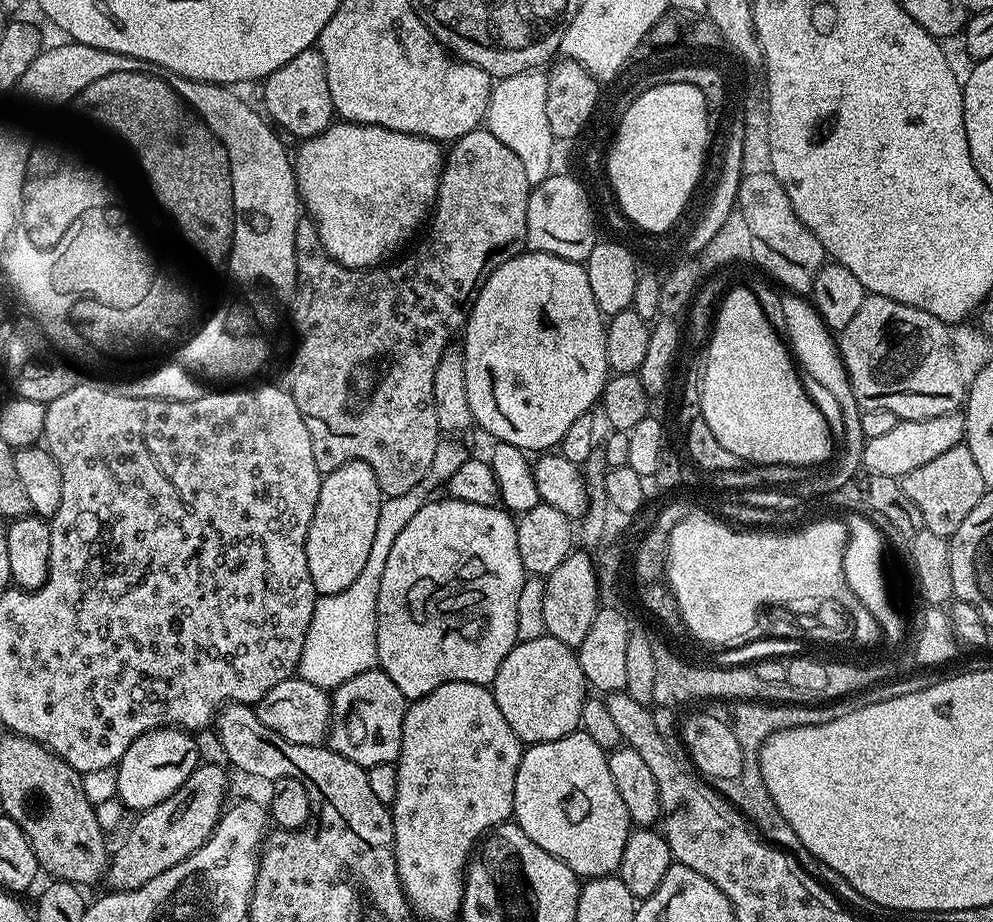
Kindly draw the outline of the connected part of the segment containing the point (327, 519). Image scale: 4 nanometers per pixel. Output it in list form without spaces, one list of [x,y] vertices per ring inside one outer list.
[[[361,460],[346,462],[321,479],[318,506],[314,506],[314,518],[306,538],[306,566],[310,566],[310,578],[320,596],[346,590],[362,574],[362,566],[370,558],[370,546],[374,546],[381,499],[374,470]]]

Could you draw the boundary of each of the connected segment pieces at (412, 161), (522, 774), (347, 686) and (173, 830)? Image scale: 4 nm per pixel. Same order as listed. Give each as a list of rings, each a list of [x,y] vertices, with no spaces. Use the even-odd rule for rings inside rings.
[[[333,122],[325,132],[317,136],[312,136],[309,140],[303,141],[299,146],[301,148],[297,152],[294,152],[294,167],[296,169],[296,184],[299,186],[303,207],[306,209],[307,215],[309,212],[313,216],[309,217],[315,222],[319,230],[320,240],[324,244],[324,249],[328,251],[332,259],[336,260],[342,266],[346,266],[347,268],[375,268],[383,265],[391,257],[388,256],[391,252],[397,251],[396,253],[399,253],[401,251],[399,248],[411,238],[412,231],[423,220],[425,223],[430,209],[436,203],[436,191],[440,188],[440,174],[444,170],[445,153],[437,141],[428,140],[425,136],[402,134],[398,130],[390,130],[389,128],[374,126],[373,124]]]
[[[582,730],[554,742],[542,742],[523,749],[518,774],[514,778],[512,816],[514,823],[535,844],[542,846],[542,850],[554,858],[566,862],[566,866],[570,866],[570,870],[574,870],[577,876],[591,878],[619,873],[622,850],[626,850],[630,831],[626,802],[622,802],[618,786],[614,786],[614,778],[610,778],[608,752]]]
[[[379,667],[342,682],[330,697],[332,717],[326,737],[327,747],[365,770],[379,764],[395,764],[400,759],[406,701],[402,690],[398,690]]]
[[[201,763],[192,771],[187,782],[173,796],[166,798],[166,802],[158,802],[158,806],[148,808],[135,817],[136,821],[133,822],[128,837],[117,848],[115,845],[114,851],[111,853],[106,873],[107,887],[113,892],[134,890],[138,886],[150,882],[150,878],[158,878],[158,874],[162,874],[162,870],[170,870],[170,866],[174,866],[190,854],[194,854],[212,837],[212,831],[216,828],[226,807],[224,795],[227,792],[227,774],[216,764]]]

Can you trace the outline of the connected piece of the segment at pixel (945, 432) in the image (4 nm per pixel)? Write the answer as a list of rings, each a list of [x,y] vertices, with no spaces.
[[[959,411],[947,412],[938,418],[925,420],[897,420],[894,430],[882,434],[879,438],[864,441],[862,468],[873,476],[894,476],[902,478],[918,466],[926,466],[938,454],[954,450],[965,439],[964,418]]]

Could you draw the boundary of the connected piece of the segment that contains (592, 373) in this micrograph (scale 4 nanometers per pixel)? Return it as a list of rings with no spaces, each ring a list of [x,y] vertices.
[[[531,250],[521,251],[519,256],[509,256],[480,285],[474,299],[471,301],[470,311],[462,329],[462,337],[464,336],[462,351],[464,365],[466,366],[466,398],[470,398],[473,421],[477,425],[481,424],[493,436],[491,438],[493,441],[518,446],[529,454],[540,454],[545,450],[555,449],[561,438],[566,434],[566,430],[570,430],[570,426],[574,426],[574,421],[577,418],[582,418],[582,414],[593,411],[604,395],[604,386],[610,379],[610,369],[606,358],[607,333],[606,317],[600,311],[598,302],[594,300],[594,290],[590,290],[588,269],[583,263],[574,260],[563,260],[545,252]]]

